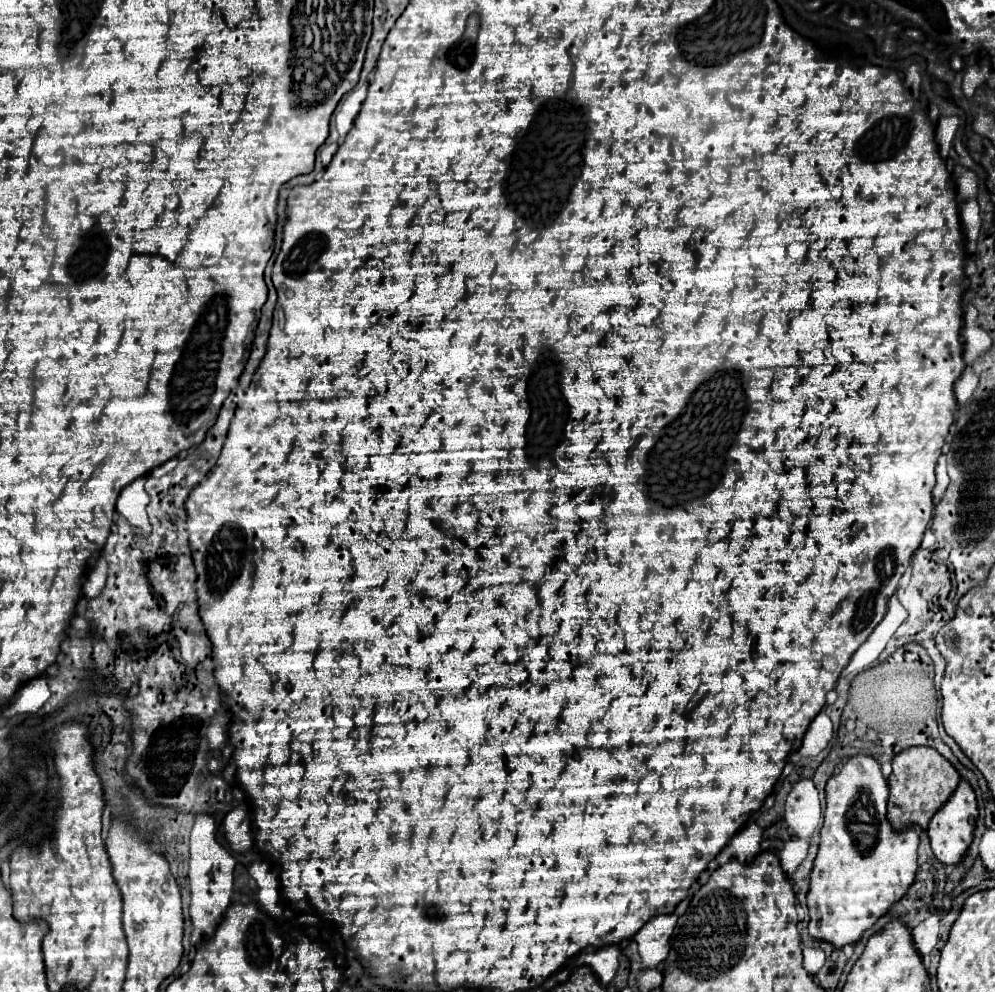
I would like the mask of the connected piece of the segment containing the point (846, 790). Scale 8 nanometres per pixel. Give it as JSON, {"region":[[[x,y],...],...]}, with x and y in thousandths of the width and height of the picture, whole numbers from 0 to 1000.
{"region":[[[874,760],[854,762],[842,780],[838,780],[830,790],[830,819],[824,837],[824,853],[818,867],[816,889],[812,897],[812,917],[814,931],[812,940],[820,948],[832,948],[840,956],[848,952],[858,952],[866,946],[868,938],[876,935],[880,925],[892,919],[892,915],[911,901],[913,893],[919,889],[921,881],[921,855],[923,841],[919,835],[898,837],[890,825],[892,808],[892,788],[886,782],[884,768]]]}

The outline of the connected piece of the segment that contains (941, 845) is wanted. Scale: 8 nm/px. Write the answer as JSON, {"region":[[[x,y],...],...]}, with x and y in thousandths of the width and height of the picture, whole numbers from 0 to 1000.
{"region":[[[965,786],[963,794],[955,802],[955,806],[939,821],[939,825],[933,831],[933,843],[935,843],[937,859],[947,871],[963,871],[967,867],[967,863],[971,861],[971,857],[977,849],[977,839],[981,835],[981,825],[983,825],[981,800],[979,800],[973,786]]]}

